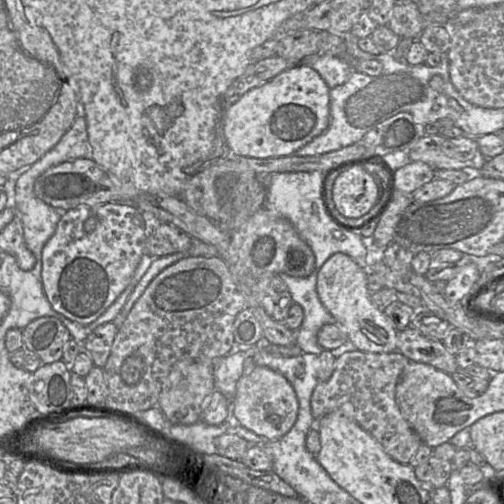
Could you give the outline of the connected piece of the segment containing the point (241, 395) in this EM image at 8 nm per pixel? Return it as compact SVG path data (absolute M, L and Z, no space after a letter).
M256 366L250 373L245 373L237 383L231 419L235 424L273 441L290 431L297 419L298 410L299 402L289 381L271 368Z

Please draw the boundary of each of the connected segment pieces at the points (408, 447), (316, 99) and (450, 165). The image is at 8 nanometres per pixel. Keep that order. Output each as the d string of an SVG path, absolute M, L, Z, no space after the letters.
M398 351L344 352L336 359L330 379L319 382L312 393L311 410L315 422L332 412L342 413L367 431L392 459L408 464L422 444L396 403L396 385L409 361Z
M301 62L285 70L267 83L251 89L228 106L224 133L230 156L259 159L293 155L315 137L321 135L330 123L330 88L308 62Z
M425 135L409 148L411 161L428 164L434 170L482 169L487 159L481 153L477 137L445 138Z

